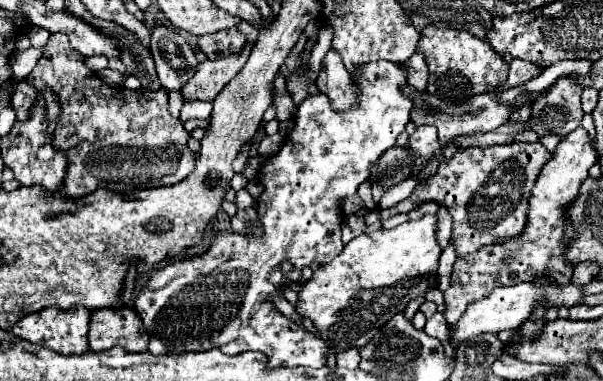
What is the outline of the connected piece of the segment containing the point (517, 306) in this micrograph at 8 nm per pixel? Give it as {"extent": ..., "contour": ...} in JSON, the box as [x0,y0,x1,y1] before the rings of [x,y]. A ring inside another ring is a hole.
{"extent":[451,281,585,341],"contour":[[[529,281],[529,283],[517,283],[513,287],[493,289],[493,293],[489,297],[477,301],[475,305],[469,305],[469,309],[463,313],[461,321],[457,323],[457,327],[451,329],[451,339],[453,341],[465,341],[465,339],[471,339],[471,337],[481,335],[481,333],[499,333],[503,329],[517,329],[519,325],[523,325],[531,317],[537,303],[541,303],[545,309],[551,309],[551,307],[571,309],[575,305],[581,305],[583,299],[585,299],[585,293],[575,283],[537,285],[537,283]]]}

